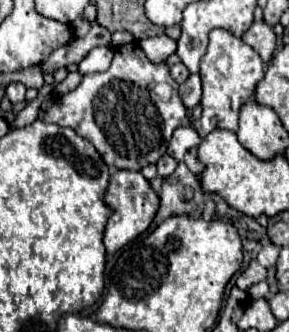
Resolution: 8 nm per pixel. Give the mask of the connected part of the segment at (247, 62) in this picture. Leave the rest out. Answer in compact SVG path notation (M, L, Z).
M212 30L208 52L202 58L200 64L200 78L202 78L202 118L194 122L194 130L206 138L212 130L232 130L238 132L238 116L240 108L252 100L256 82L264 76L264 64L260 56L240 38L232 36L226 30Z

